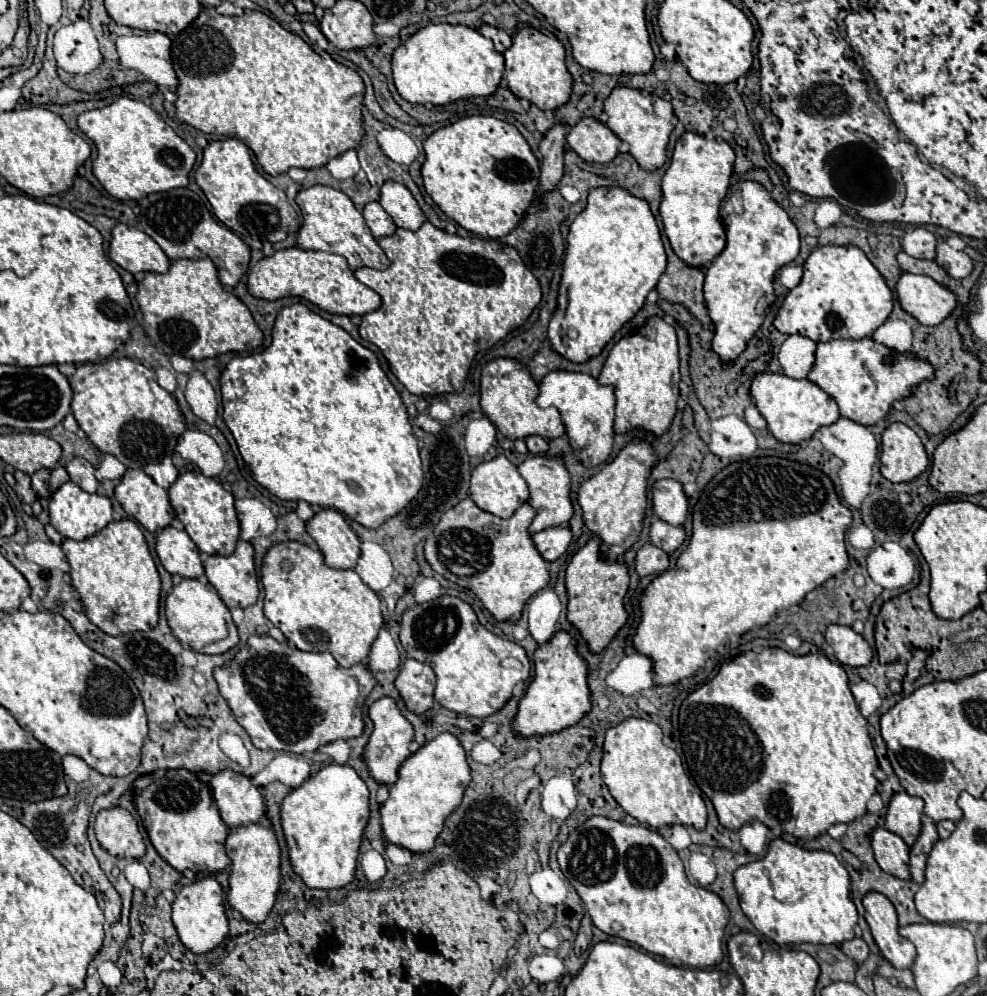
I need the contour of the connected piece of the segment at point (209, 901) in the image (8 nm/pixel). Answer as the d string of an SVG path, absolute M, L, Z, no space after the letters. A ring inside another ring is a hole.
M203 878L201 882L183 886L175 896L171 920L179 940L193 954L205 954L213 950L217 944L221 944L229 932L229 926L227 926L227 916L223 910L223 890L219 882L215 878Z

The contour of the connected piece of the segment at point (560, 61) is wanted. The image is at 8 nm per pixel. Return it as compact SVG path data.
M521 28L515 36L513 36L513 44L511 48L507 48L505 56L505 80L509 90L517 96L517 98L525 98L531 104L535 104L541 110L555 110L559 106L565 106L569 102L571 96L571 74L565 66L565 48L563 44L555 38L555 36L545 36L535 28Z

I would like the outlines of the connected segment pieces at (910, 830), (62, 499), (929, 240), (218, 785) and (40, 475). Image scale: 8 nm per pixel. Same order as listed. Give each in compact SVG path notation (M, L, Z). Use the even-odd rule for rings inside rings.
M901 790L889 800L885 828L899 834L911 846L921 830L921 814L923 800L917 796L909 796L905 790Z
M65 482L49 500L49 516L51 524L59 530L63 538L73 538L73 540L83 540L93 536L95 532L103 530L111 520L113 520L113 506L111 500L105 494L89 494L81 490L75 482Z
M915 228L905 234L905 238L901 240L901 248L913 258L933 260L935 258L935 236L925 228Z
M223 770L211 778L211 792L219 814L229 828L255 824L265 814L261 792L247 776L233 770Z
M43 468L43 470L37 470L33 476L31 476L31 486L35 490L35 494L39 496L47 496L47 486L49 486L49 476L51 476L51 470L49 468Z

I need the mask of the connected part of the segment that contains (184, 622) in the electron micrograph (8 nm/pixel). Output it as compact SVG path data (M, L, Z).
M183 578L181 584L173 586L169 596L165 598L165 616L167 616L173 636L181 644L191 646L195 652L223 654L239 642L239 634L231 620L229 608L223 604L217 590L207 582Z

